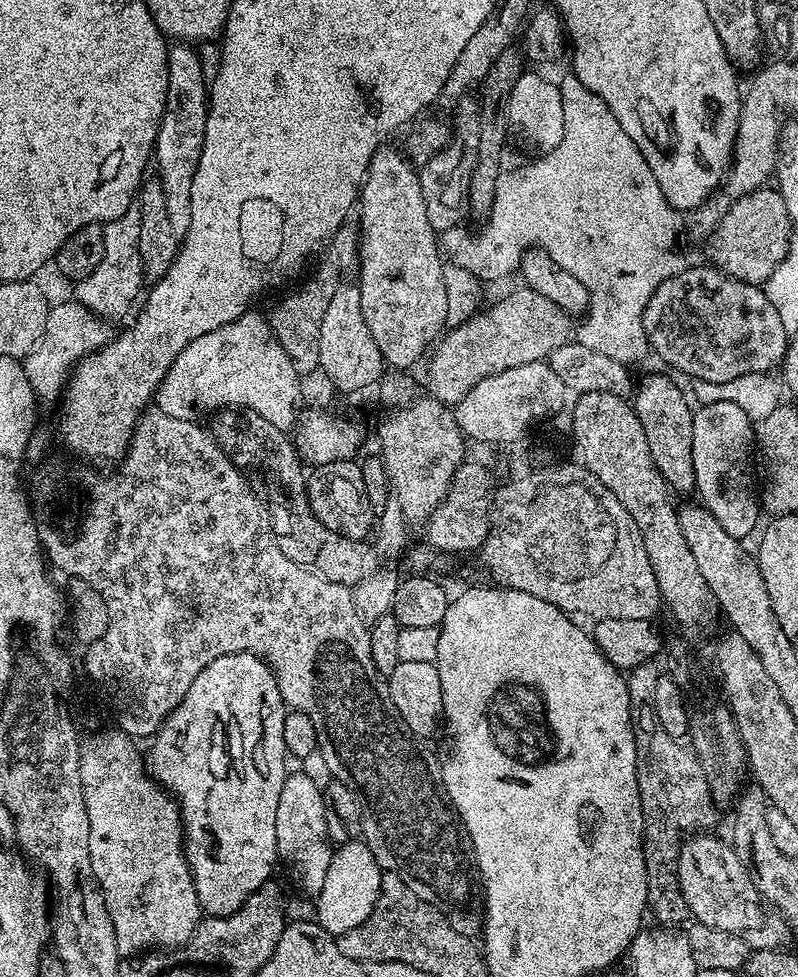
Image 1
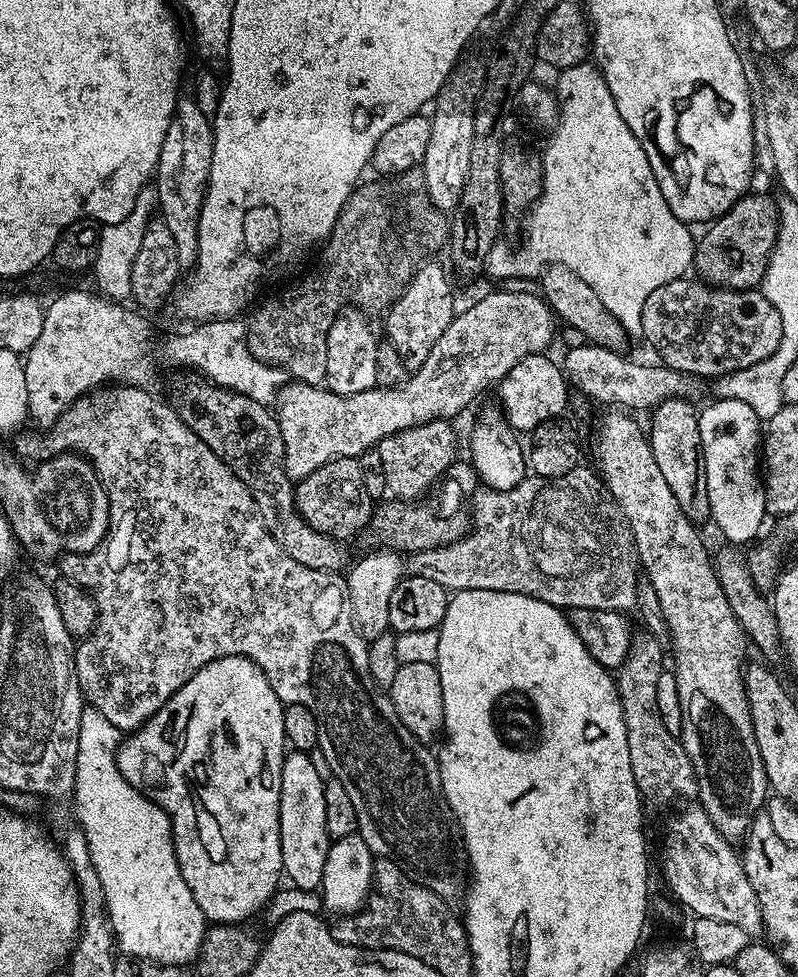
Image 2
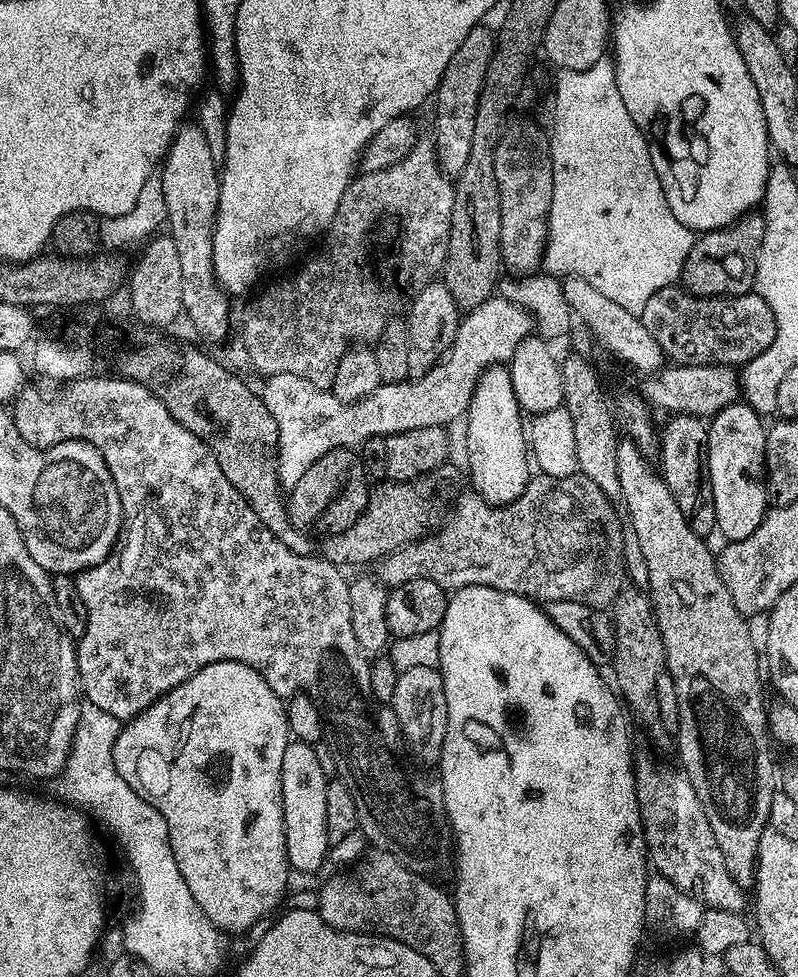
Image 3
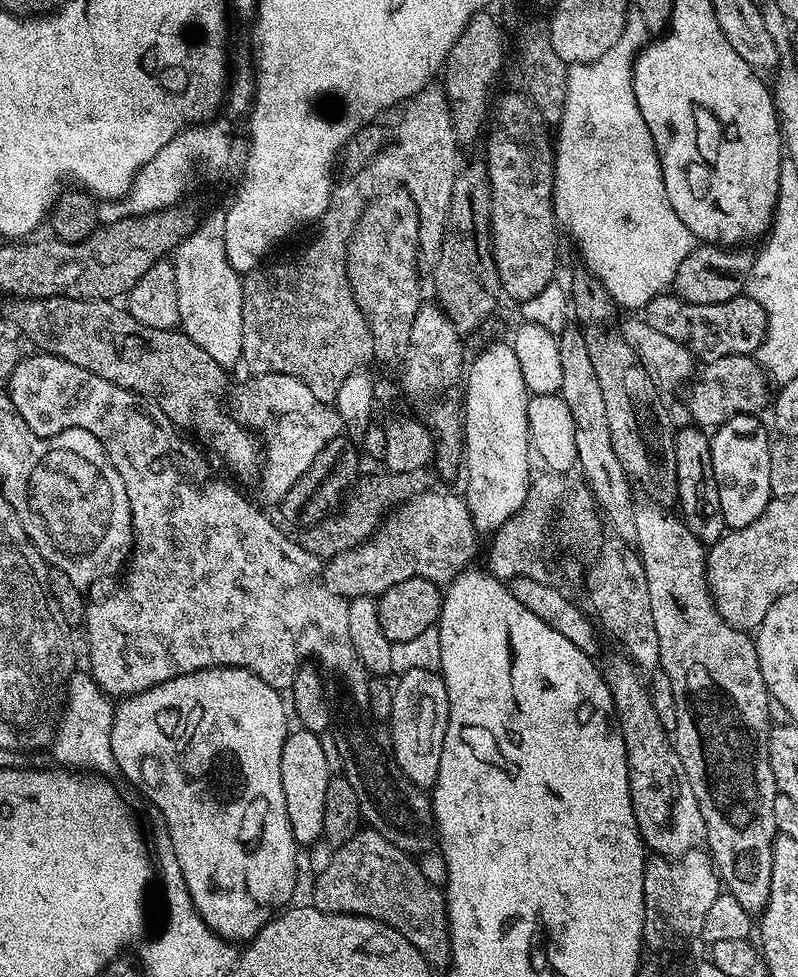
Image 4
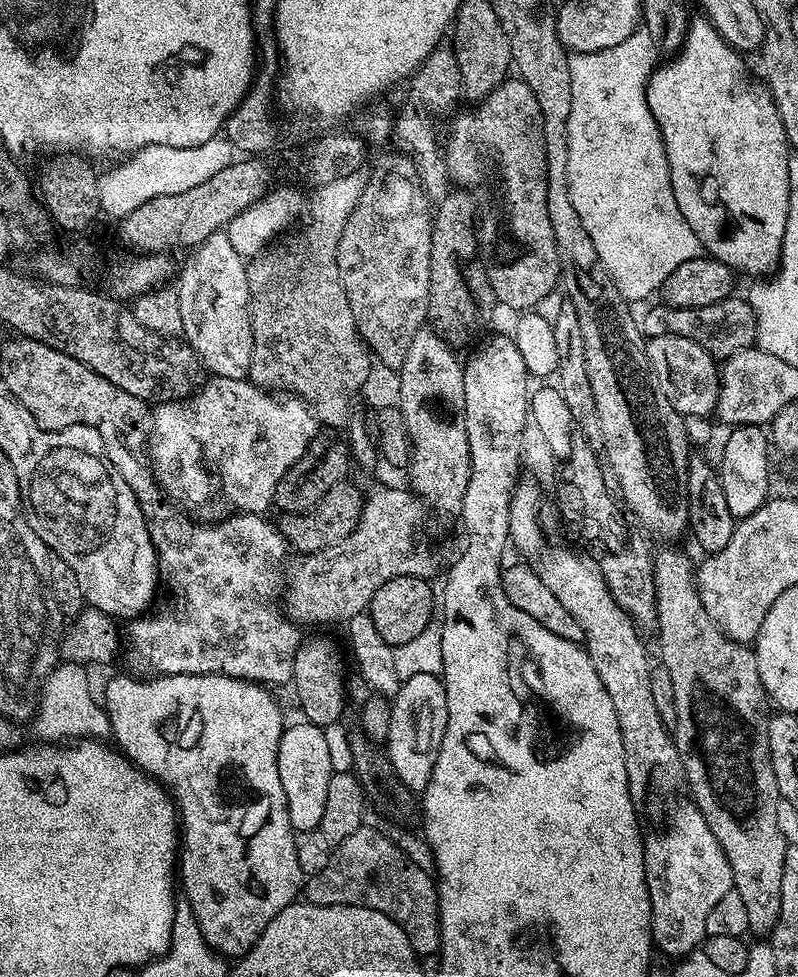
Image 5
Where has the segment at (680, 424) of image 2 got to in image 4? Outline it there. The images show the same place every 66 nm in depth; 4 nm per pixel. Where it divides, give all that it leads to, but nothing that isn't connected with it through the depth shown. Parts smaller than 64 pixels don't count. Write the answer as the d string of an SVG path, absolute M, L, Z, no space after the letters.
M699 426L691 427L681 427L674 442L678 474L678 512L690 534L694 534L694 538L698 538L701 544L711 546L724 537L726 525L722 518L722 502L718 502L718 486L714 482L709 433Z

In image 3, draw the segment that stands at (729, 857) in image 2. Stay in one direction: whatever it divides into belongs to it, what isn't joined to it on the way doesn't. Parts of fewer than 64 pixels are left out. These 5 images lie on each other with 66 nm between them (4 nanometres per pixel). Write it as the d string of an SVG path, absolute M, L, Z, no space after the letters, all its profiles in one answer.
M637 755L634 771L640 821L651 867L679 888L695 890L708 908L743 913L745 889L740 888L726 870L726 858L722 858L722 850L718 850L718 838L714 838L714 830L710 830L710 822L706 822L706 810L702 810L690 778L679 767L659 764L652 756Z

